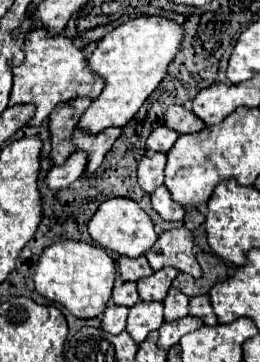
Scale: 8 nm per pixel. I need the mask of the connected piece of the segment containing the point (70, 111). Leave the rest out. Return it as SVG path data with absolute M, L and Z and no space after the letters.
M76 98L74 106L72 106L72 102L68 102L66 106L58 106L58 110L54 110L54 114L50 114L48 130L50 130L50 142L52 142L52 150L50 150L52 166L64 164L64 160L76 150L72 146L70 138L72 138L74 126L78 124L80 116L86 112L88 106L90 106L90 100Z

